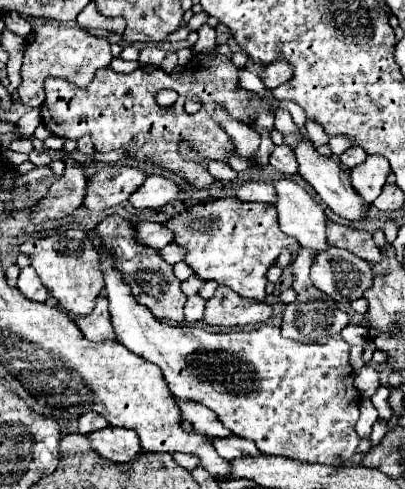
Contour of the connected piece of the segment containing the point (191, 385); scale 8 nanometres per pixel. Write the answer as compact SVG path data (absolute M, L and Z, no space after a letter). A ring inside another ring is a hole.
M90 229L86 231L86 235L90 237L100 259L116 339L132 353L144 357L150 363L156 363L162 369L170 391L178 399L192 399L204 403L218 415L226 429L230 429L238 437L254 441L256 447L262 449L262 453L274 453L322 465L334 465L336 455L340 455L344 461L354 455L360 441L354 429L358 421L360 395L354 387L352 367L348 363L350 345L340 335L330 337L326 345L304 345L298 341L284 339L280 335L280 327L274 325L262 325L256 329L236 329L230 333L208 333L198 327L168 325L156 319L150 309L142 307L136 301L130 291L130 285L126 285L124 281L122 271L114 267L116 253L102 243L98 233Z

